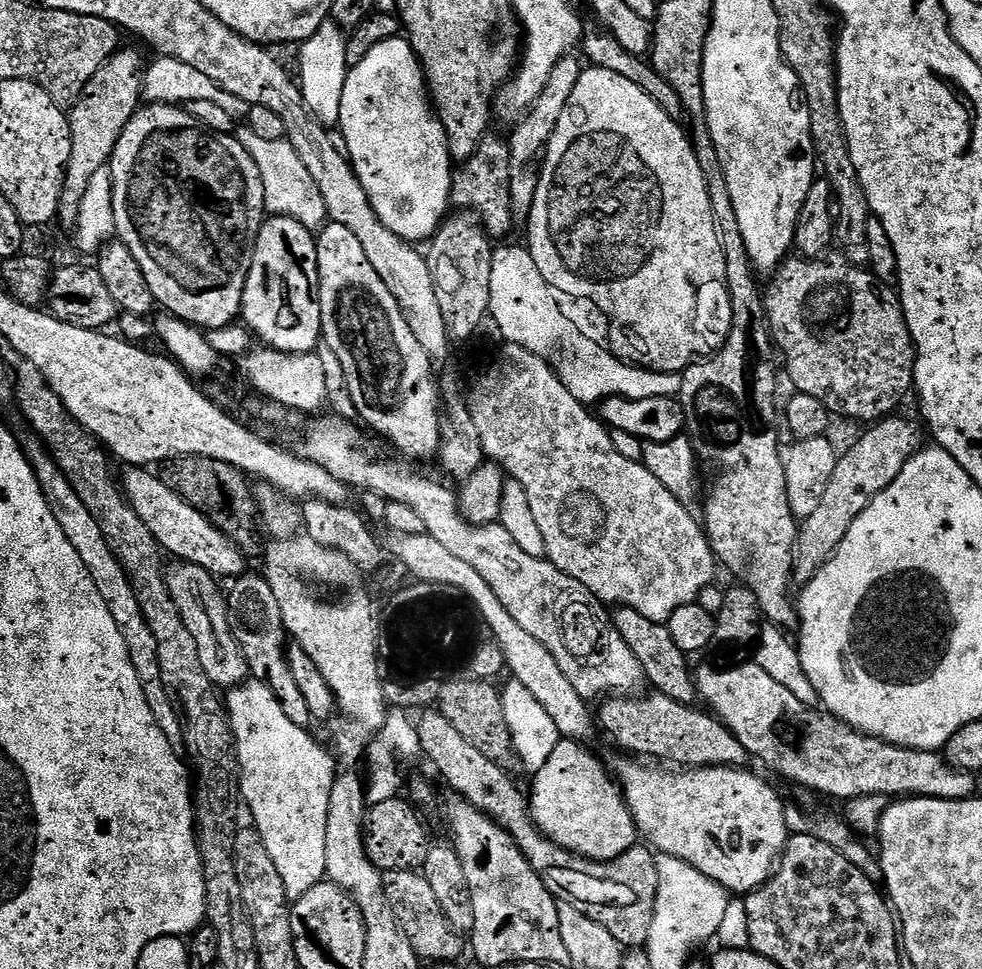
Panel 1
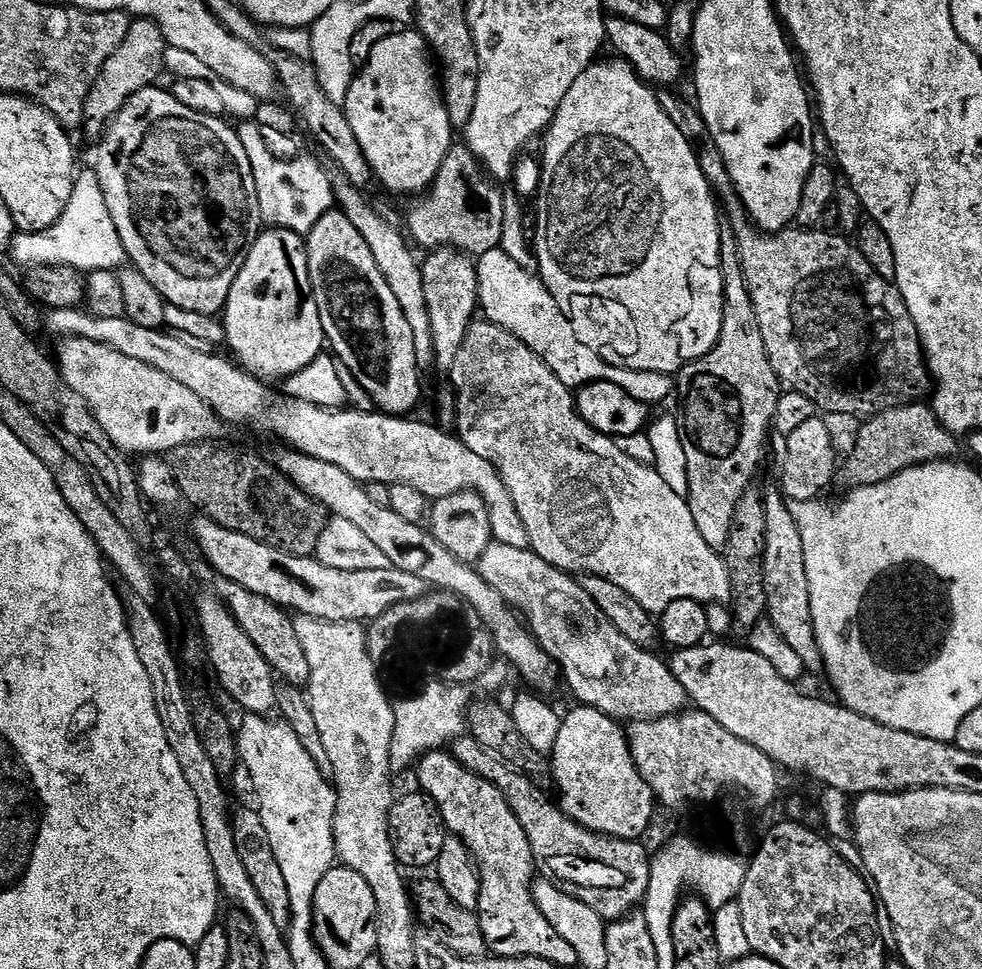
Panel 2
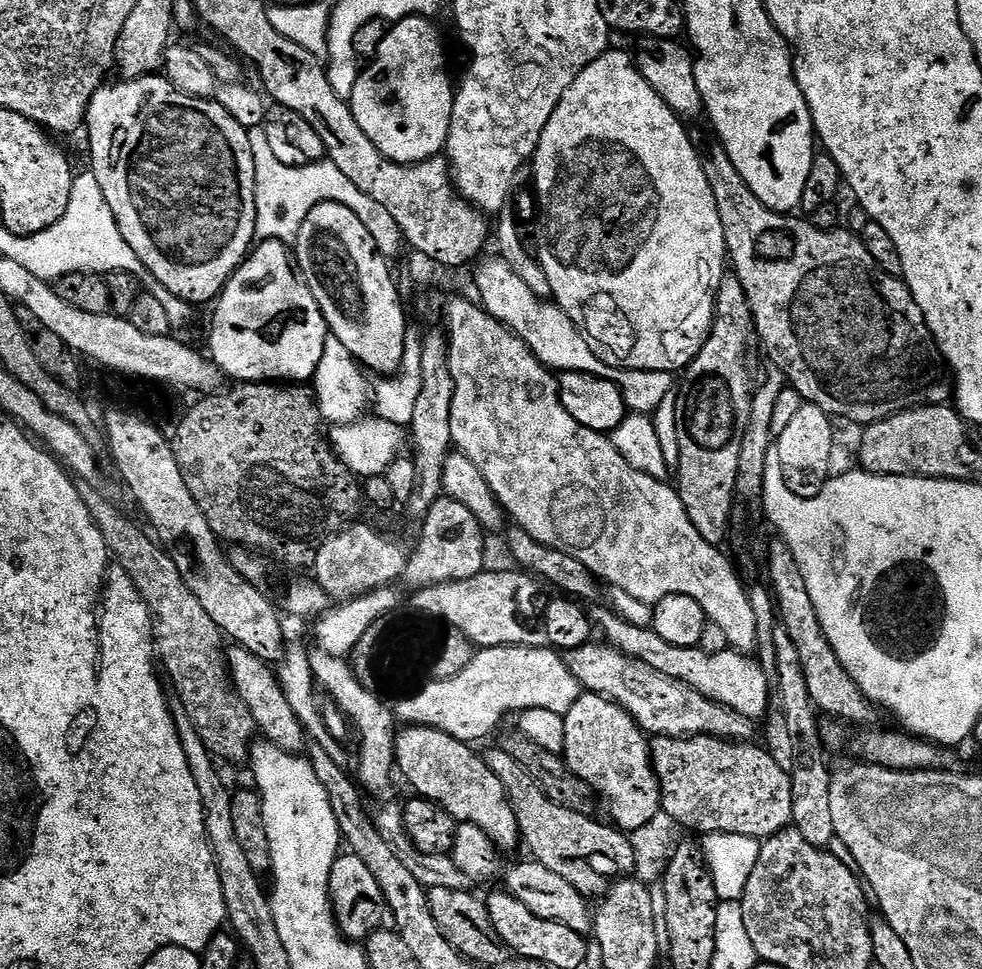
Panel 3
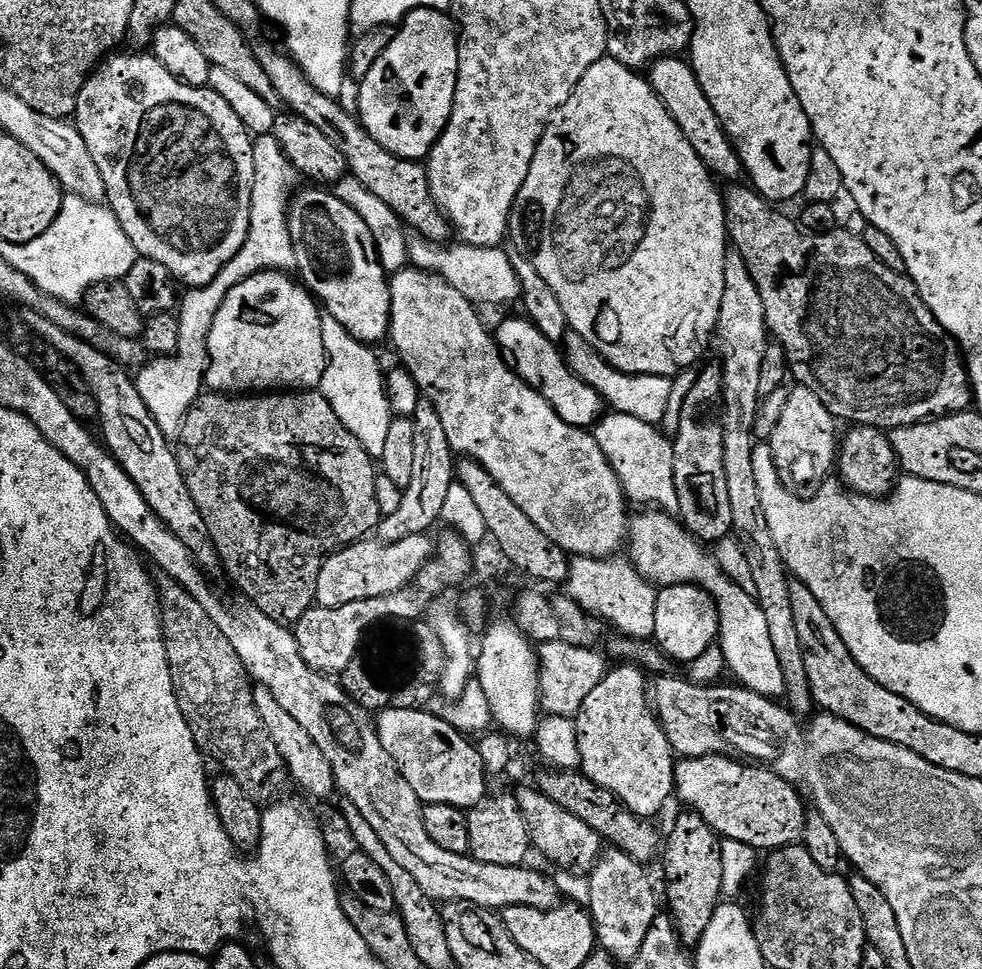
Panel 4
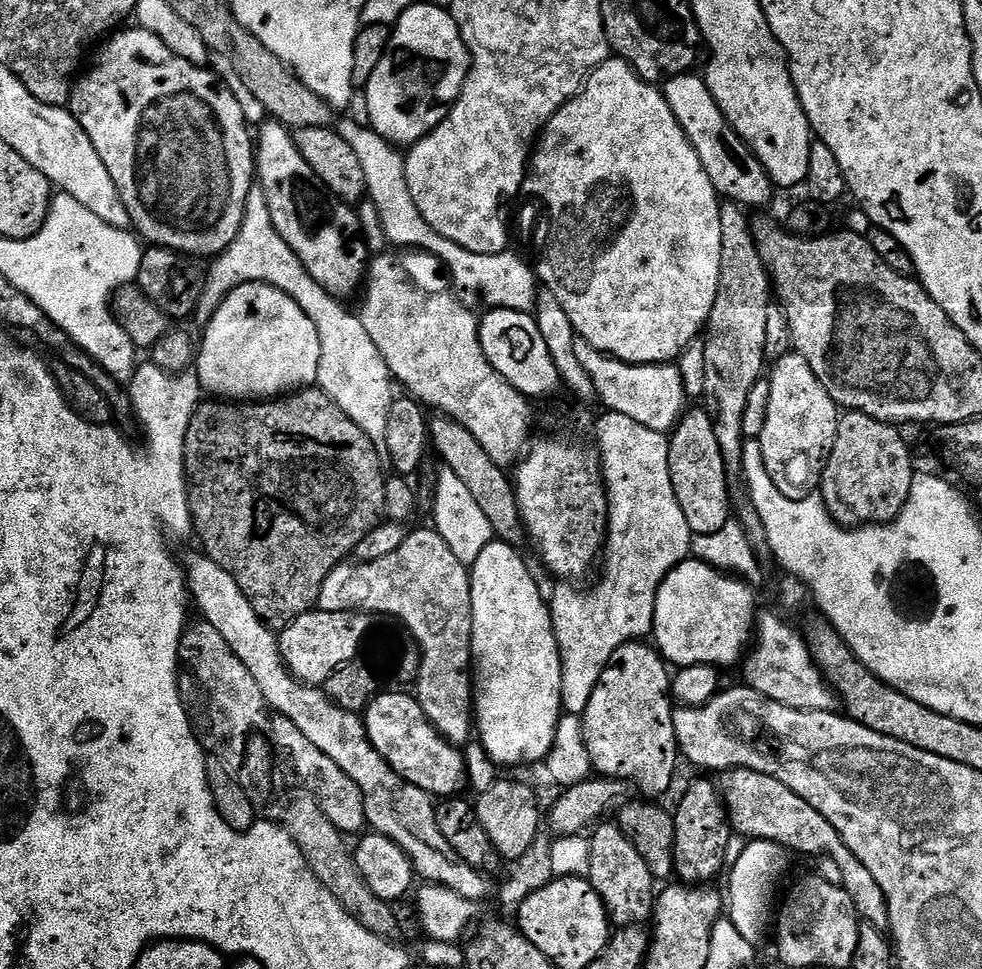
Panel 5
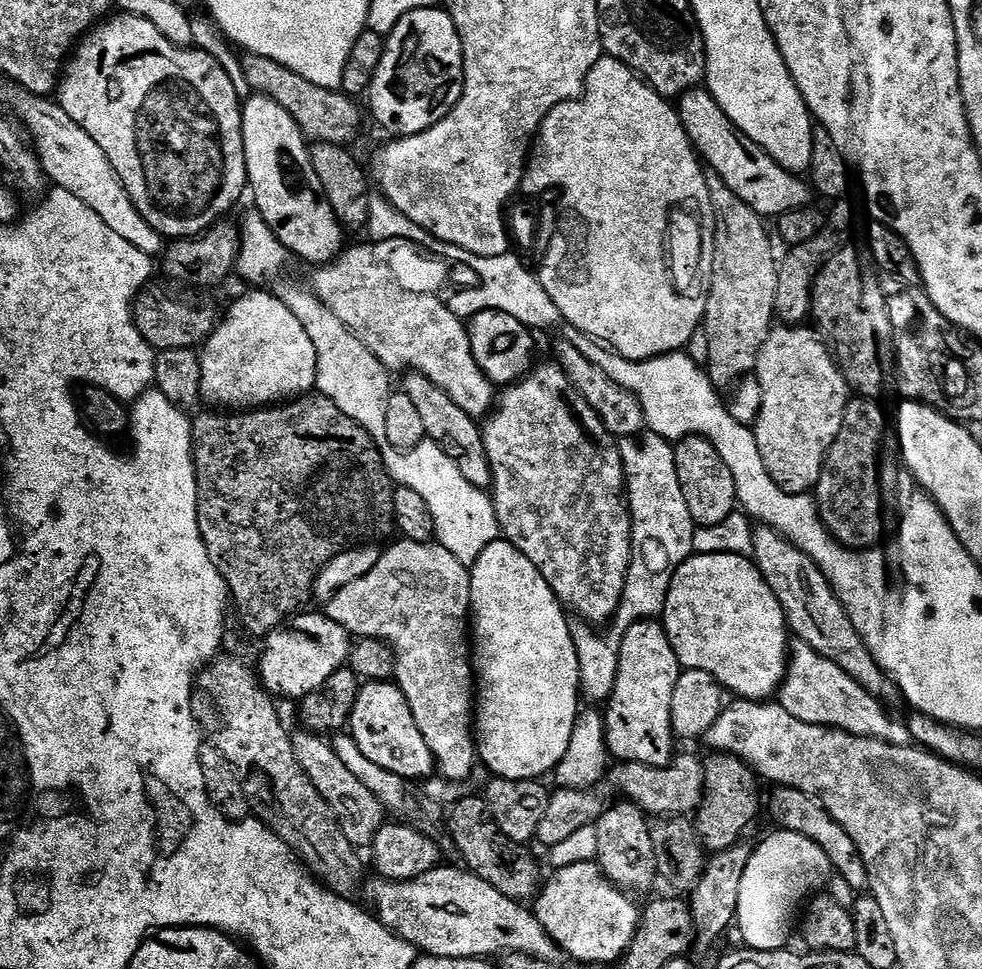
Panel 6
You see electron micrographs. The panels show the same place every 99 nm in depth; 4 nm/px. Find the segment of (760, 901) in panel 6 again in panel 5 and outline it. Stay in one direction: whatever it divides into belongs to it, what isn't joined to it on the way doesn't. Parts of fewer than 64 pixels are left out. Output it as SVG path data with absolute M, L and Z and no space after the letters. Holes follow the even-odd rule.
M753 840L745 843L742 858L730 865L727 873L726 912L734 926L738 926L738 934L742 934L742 938L754 946L760 946L767 932L769 935L774 920L772 899L776 896L776 883L783 878L784 871L788 868L788 859L789 853L781 844L769 840Z

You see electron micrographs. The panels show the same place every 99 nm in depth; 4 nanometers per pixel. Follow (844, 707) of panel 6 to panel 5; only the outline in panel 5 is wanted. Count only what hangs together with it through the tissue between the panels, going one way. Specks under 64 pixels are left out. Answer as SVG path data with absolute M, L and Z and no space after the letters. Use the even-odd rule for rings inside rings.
M761 611L756 621L754 643L743 661L744 676L747 687L752 688L758 694L778 702L782 706L790 706L799 712L830 712L837 707L838 697L832 685L824 678L817 664L812 660L812 655L807 643L799 631L796 632L788 624L783 624L772 612Z

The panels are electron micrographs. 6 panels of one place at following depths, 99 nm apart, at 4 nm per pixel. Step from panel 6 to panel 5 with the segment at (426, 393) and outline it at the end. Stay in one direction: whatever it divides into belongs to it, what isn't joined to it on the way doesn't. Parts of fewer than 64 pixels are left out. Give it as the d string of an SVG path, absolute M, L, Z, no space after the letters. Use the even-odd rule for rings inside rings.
M436 414L430 420L430 444L444 461L443 467L454 470L458 478L470 490L471 496L478 501L478 506L482 509L482 514L486 514L487 520L492 527L492 535L497 541L513 546L520 546L525 543L526 533L524 523L520 520L520 511L516 502L516 490L509 473L482 450L478 438L470 434L468 430L458 422L454 422L450 417L443 414Z

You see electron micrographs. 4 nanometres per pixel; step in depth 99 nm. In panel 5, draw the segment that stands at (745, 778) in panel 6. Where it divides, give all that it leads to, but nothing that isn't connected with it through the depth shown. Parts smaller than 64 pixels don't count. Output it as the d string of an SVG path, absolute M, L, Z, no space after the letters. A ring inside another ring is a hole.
M696 780L684 792L680 805L674 808L676 829L675 875L689 886L708 886L720 871L726 868L726 846L730 846L733 836L732 825L728 821L728 810L724 807L724 797L717 781Z

